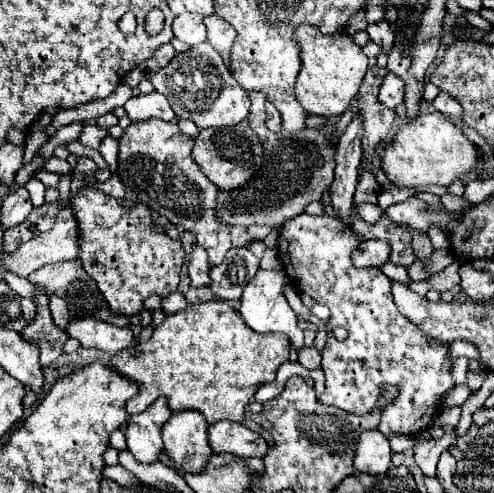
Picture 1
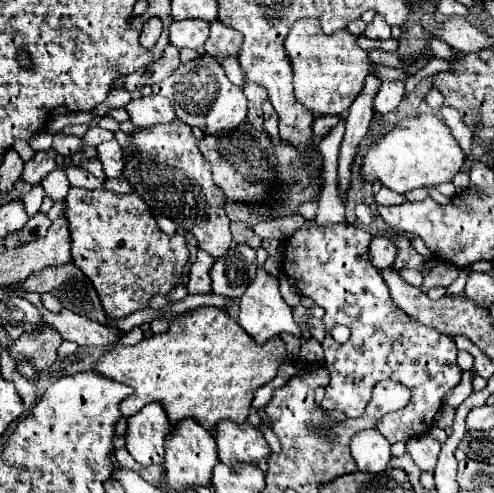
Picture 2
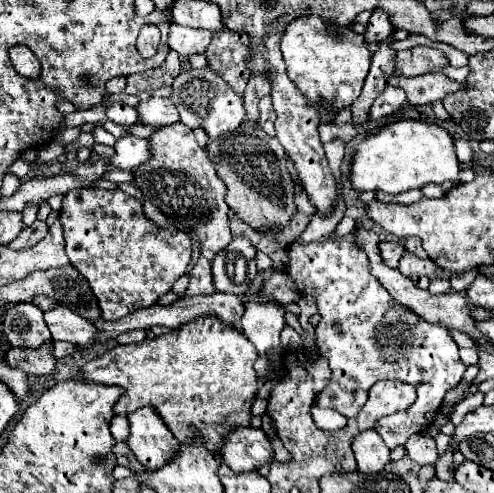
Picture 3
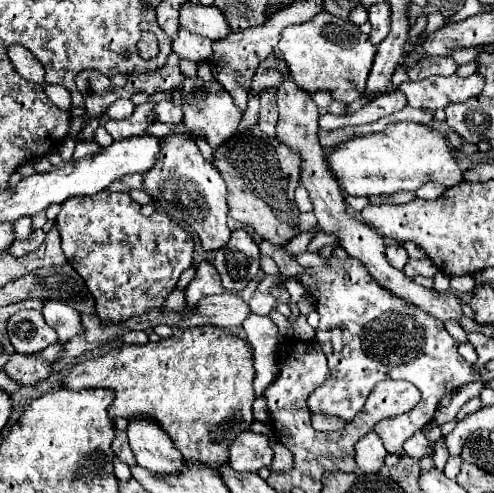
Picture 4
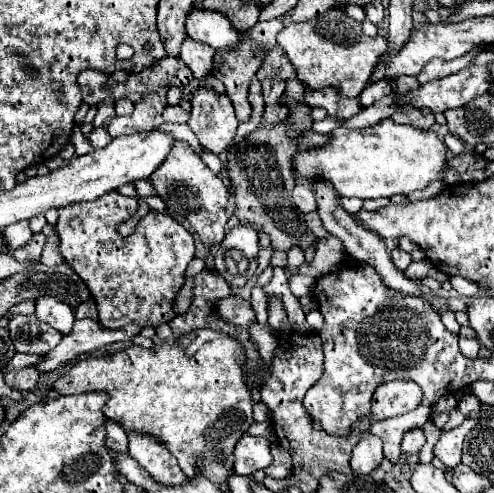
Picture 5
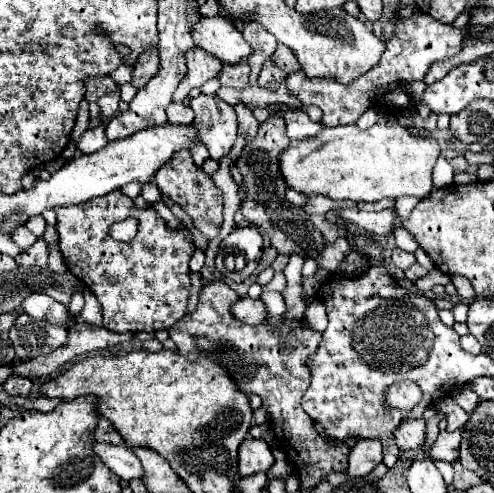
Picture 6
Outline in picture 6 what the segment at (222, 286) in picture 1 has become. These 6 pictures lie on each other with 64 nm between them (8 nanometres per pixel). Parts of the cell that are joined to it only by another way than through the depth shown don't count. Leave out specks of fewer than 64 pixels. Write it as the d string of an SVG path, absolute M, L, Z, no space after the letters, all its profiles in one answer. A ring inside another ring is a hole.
M236 228L220 242L216 270L222 278L244 282L256 270L262 258L262 234L256 228Z

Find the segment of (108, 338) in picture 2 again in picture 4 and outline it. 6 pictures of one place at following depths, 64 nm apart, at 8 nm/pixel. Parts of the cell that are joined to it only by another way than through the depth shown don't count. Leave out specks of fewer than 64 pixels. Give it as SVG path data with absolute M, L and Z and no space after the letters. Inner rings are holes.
M44 300L42 316L58 332L60 342L68 342L72 336L80 336L82 332L80 314L60 300Z

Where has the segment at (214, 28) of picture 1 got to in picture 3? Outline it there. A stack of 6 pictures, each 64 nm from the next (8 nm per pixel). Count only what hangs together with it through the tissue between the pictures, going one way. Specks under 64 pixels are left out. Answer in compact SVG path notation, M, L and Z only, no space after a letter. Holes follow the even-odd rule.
M224 28L224 32L220 32L220 36L212 36L212 42L210 42L208 52L206 52L210 68L238 96L244 96L246 82L252 76L250 68L246 66L250 56L252 56L250 36L232 32L228 28Z

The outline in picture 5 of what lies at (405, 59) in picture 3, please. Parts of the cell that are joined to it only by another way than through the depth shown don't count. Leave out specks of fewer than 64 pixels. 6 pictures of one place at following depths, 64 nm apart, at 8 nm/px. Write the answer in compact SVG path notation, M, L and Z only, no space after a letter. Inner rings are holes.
M454 58L454 60L430 60L426 70L418 76L418 82L426 84L426 82L432 82L436 78L444 78L450 72L456 72L460 68L466 68L466 64L460 62L460 58Z

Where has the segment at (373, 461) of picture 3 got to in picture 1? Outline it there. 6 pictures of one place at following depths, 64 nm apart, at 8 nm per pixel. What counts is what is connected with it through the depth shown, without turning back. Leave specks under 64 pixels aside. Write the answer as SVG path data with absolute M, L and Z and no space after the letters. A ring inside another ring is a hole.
M366 430L358 438L354 452L354 468L366 474L384 474L390 468L392 450L388 438L380 430Z

